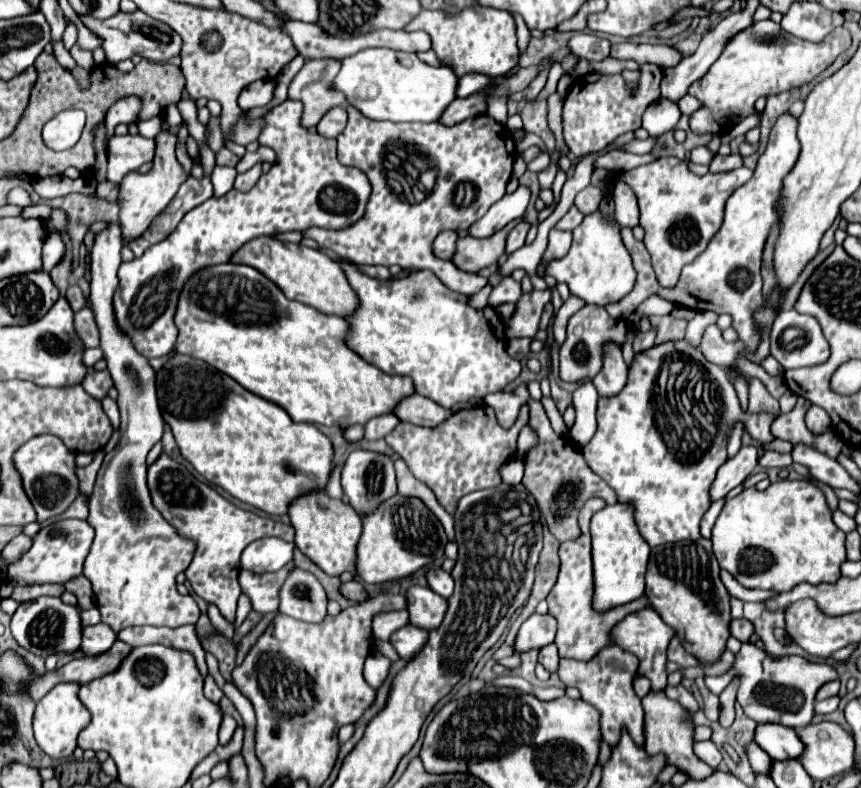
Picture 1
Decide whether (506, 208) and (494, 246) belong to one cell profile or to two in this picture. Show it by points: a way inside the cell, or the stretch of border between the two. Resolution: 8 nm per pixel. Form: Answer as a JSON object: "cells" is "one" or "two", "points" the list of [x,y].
{"cells":"two","points":[[469,235],[472,238],[486,239],[490,236],[493,236],[496,232],[503,230],[510,222],[513,222],[517,219],[521,219]]}

